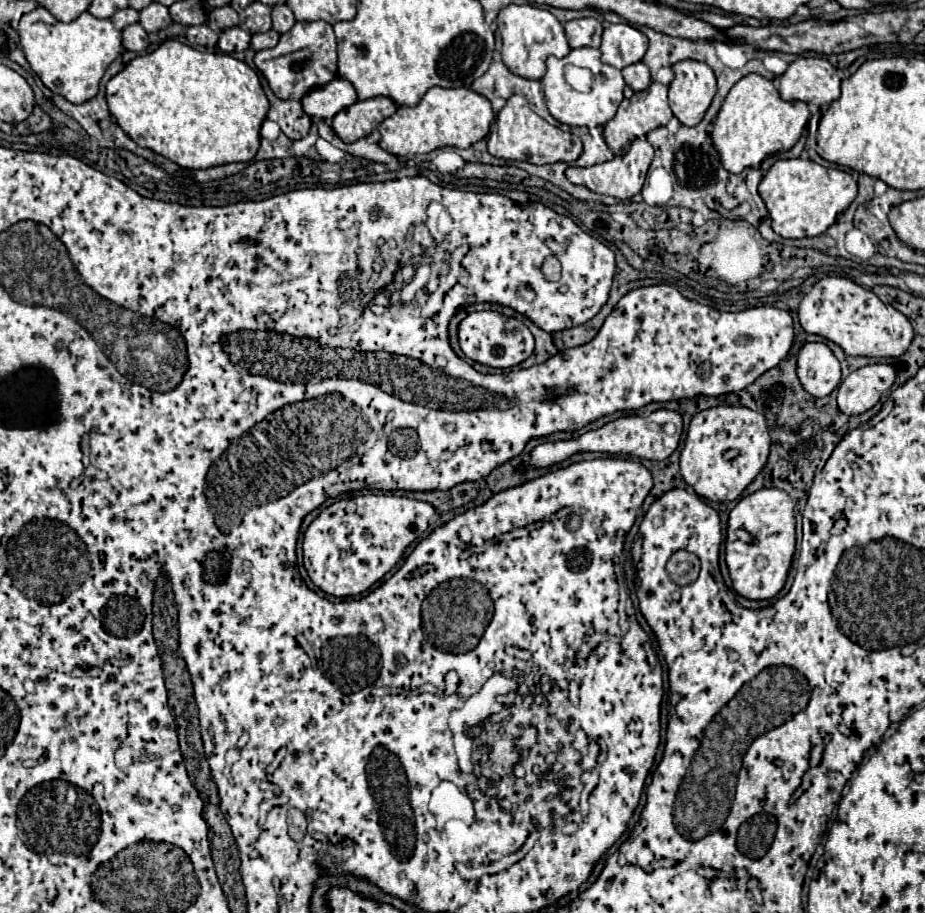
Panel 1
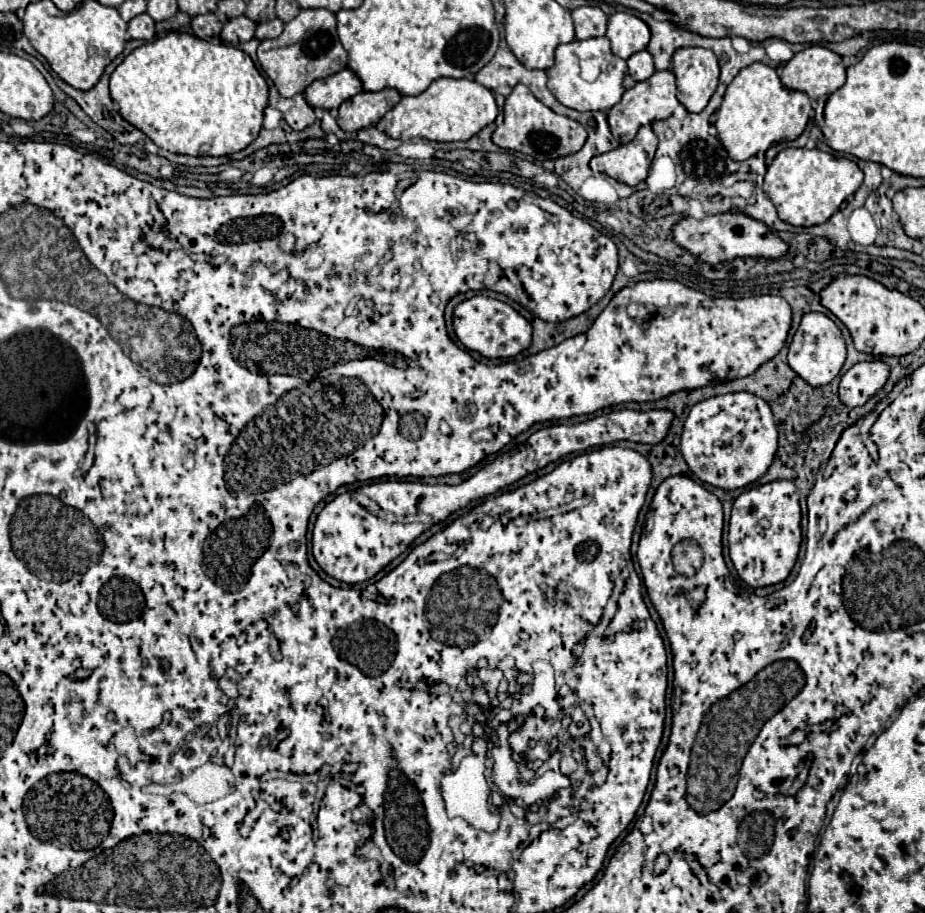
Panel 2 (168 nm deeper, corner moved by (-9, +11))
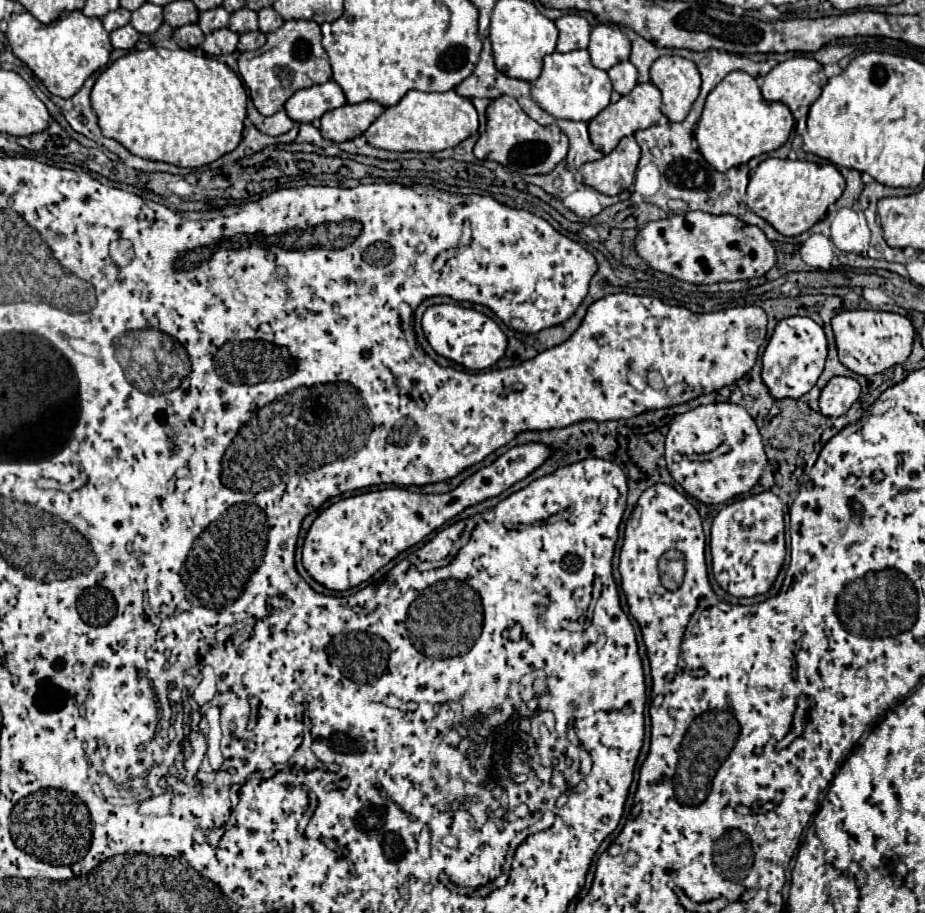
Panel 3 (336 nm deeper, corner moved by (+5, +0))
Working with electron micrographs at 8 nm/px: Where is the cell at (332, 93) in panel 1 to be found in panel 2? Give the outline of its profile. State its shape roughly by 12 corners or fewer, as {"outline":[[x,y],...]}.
{"outline":[[350,69],[318,79],[304,91],[312,107],[338,109],[362,91]]}

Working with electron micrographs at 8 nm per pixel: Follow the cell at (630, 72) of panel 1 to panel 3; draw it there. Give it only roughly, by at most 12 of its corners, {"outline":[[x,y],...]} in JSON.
{"outline":[[620,62],[608,70],[618,94],[628,94],[636,82],[636,68]]}

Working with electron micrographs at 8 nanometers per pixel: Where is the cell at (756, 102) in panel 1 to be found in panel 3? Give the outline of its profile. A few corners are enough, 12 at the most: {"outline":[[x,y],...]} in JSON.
{"outline":[[750,74],[706,98],[700,154],[716,170],[780,148],[794,128]]}

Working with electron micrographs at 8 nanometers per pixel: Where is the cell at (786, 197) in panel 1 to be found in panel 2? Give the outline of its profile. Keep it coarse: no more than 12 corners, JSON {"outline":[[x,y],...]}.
{"outline":[[784,149],[762,189],[784,223],[826,223],[864,173],[820,149]]}

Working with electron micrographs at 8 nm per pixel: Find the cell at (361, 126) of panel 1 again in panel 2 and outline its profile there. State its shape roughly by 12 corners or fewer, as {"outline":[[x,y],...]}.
{"outline":[[362,91],[340,105],[342,131],[376,125],[402,95]]}

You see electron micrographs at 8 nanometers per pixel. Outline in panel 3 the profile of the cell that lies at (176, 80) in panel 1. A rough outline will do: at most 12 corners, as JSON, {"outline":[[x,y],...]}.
{"outline":[[132,50],[98,76],[100,132],[200,168],[242,140],[224,62]]}

